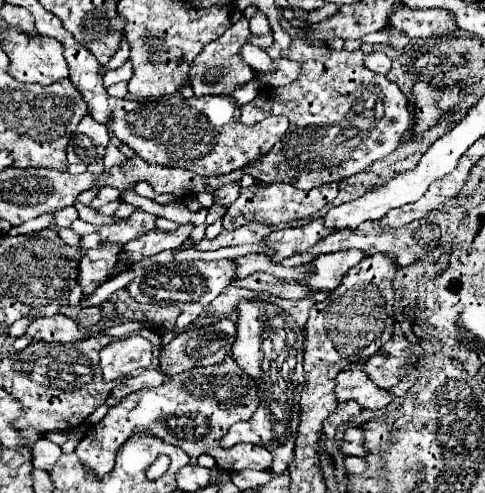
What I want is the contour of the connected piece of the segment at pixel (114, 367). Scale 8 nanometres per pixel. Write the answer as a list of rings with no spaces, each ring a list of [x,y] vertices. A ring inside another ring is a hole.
[[[130,335],[106,345],[100,353],[104,381],[116,381],[134,371],[142,371],[152,361],[152,343],[140,335]]]

